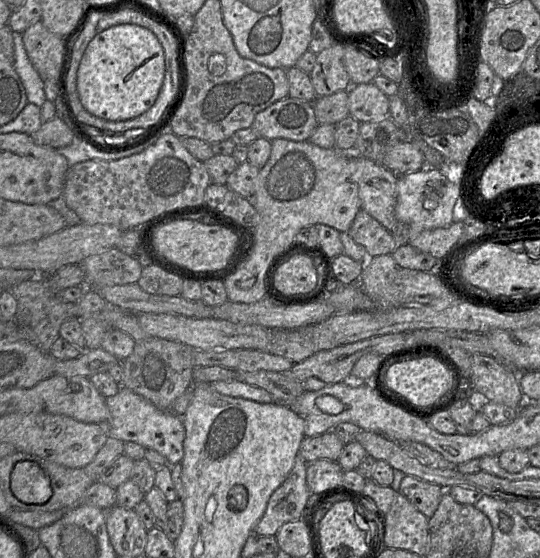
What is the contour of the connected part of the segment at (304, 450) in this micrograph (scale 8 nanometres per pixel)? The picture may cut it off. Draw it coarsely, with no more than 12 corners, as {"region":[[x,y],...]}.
{"region":[[333,430],[304,437],[306,462],[337,461],[345,444]]}

